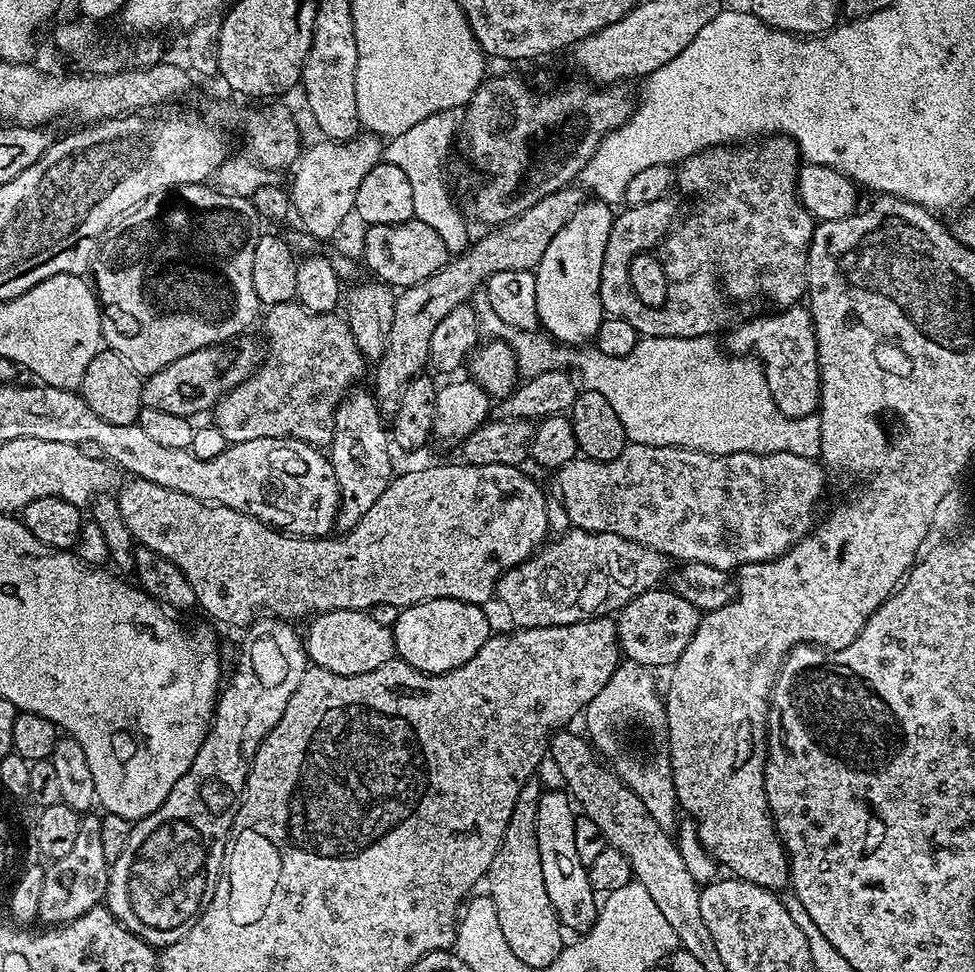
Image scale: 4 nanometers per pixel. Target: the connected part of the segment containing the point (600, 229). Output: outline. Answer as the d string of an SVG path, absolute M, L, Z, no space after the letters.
M595 198L585 199L580 203L574 210L574 214L566 222L558 234L554 234L554 238L550 238L550 246L546 246L546 254L542 254L542 262L537 268L534 269L536 273L536 318L541 329L545 328L550 335L556 340L561 340L564 344L584 344L595 337L598 326L606 318L606 311L604 312L604 300L600 297L600 281L605 279L604 273L602 272L602 254L606 254L606 242L610 238L610 226L614 219L614 212L609 205L605 204L604 201Z

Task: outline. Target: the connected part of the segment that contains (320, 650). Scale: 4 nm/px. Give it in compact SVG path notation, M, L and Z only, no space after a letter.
M338 610L321 612L308 628L308 636L303 637L308 659L317 668L325 668L334 674L366 674L378 670L396 656L396 643L392 629L378 622L367 611Z

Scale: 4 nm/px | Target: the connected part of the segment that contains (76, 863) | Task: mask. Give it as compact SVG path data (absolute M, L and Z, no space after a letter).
M96 814L81 815L78 838L66 858L51 861L45 867L45 882L39 895L37 917L48 926L69 924L74 918L86 914L104 900L108 888L110 862L102 851L102 819Z

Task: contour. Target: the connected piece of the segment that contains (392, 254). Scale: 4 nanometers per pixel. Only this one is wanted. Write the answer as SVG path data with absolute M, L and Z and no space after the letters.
M415 218L401 224L369 224L365 230L363 263L368 263L372 271L369 273L375 279L391 284L393 289L403 290L430 278L430 274L437 272L449 259L446 245L438 232Z

